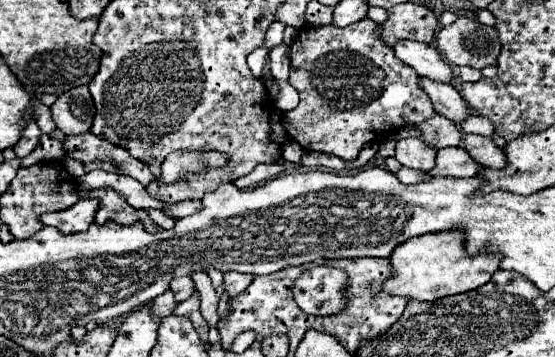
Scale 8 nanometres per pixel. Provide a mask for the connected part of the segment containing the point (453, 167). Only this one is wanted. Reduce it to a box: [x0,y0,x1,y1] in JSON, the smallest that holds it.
[429,146,483,178]

